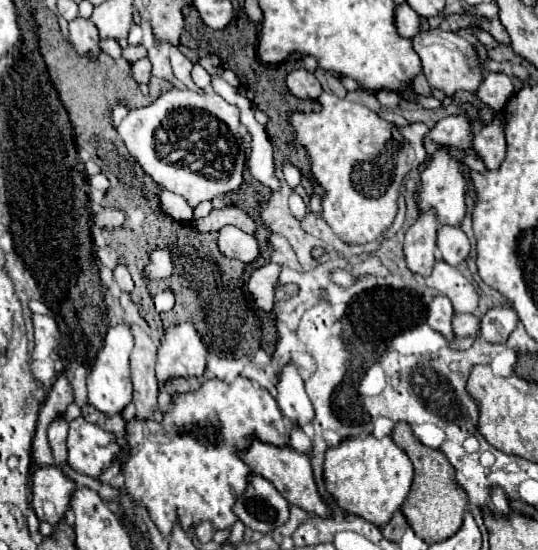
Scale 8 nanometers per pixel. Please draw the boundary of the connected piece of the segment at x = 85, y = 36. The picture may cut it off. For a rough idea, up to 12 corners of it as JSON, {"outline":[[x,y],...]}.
{"outline":[[90,20],[70,22],[70,44],[80,56],[98,58],[100,36]]}

